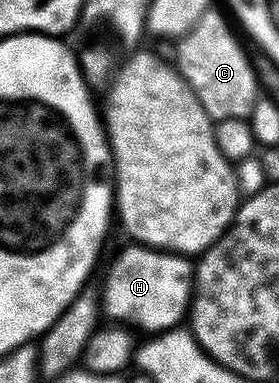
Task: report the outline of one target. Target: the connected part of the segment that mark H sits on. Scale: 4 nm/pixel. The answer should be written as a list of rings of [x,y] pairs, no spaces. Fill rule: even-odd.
[[[128,245],[117,255],[105,279],[101,307],[106,320],[151,333],[176,328],[186,318],[195,286],[195,267],[184,255],[159,251],[144,245]]]

